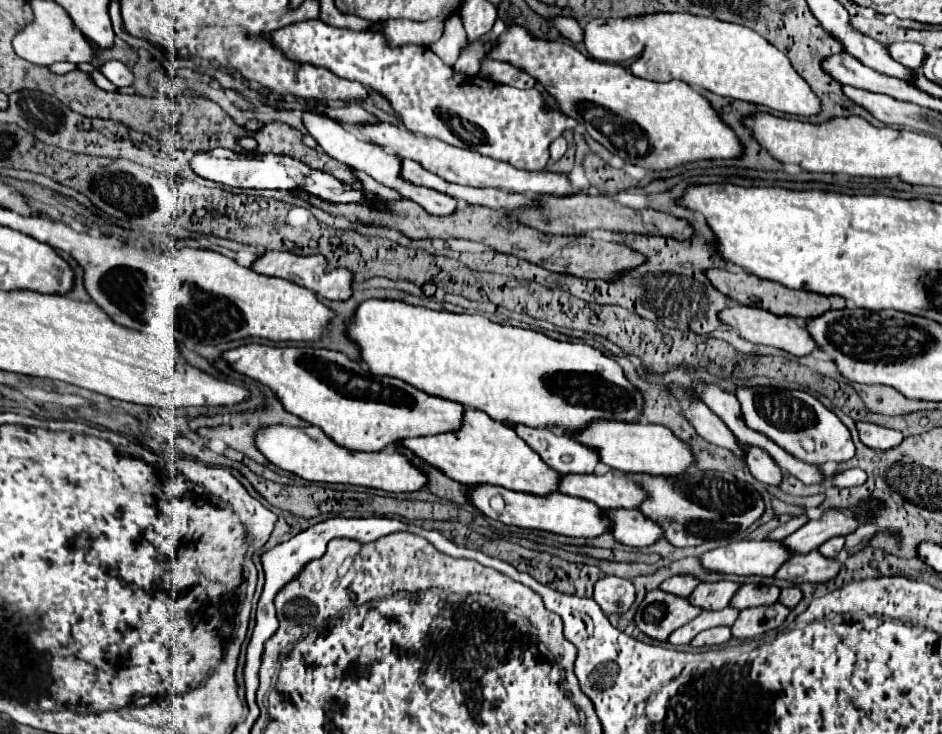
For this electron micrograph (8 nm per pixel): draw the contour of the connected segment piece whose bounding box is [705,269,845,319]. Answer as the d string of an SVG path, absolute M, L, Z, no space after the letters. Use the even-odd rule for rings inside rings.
M707 269L705 277L711 281L713 287L717 287L717 291L721 291L723 295L735 299L741 305L751 305L751 307L759 307L777 315L793 315L793 317L815 317L821 315L829 309L843 309L845 307L845 299L843 297L825 297L821 293L809 293L809 291L795 291L789 289L785 285L777 285L775 281L767 281L767 279L759 279L755 275L749 275L745 271L725 271L725 269Z

